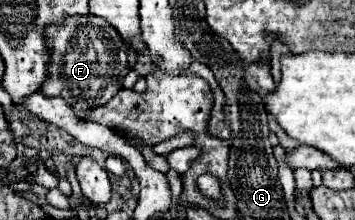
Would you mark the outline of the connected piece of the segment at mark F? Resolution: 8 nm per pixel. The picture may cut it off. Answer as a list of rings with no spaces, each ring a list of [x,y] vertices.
[[[70,16],[62,24],[46,26],[46,48],[50,50],[48,78],[38,92],[42,96],[60,96],[80,118],[82,110],[104,106],[118,90],[124,76],[134,68],[138,52],[122,42],[122,36],[106,20],[96,16]]]

